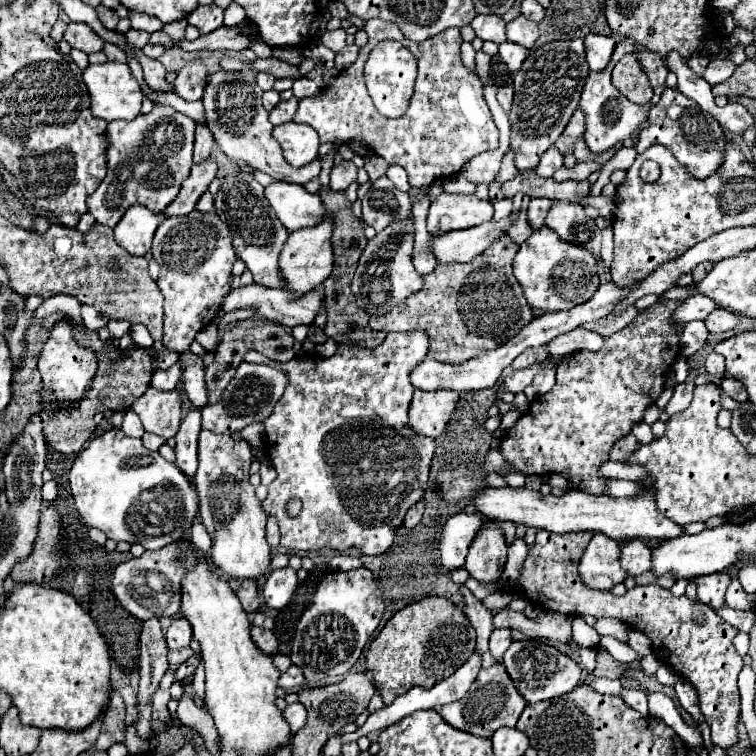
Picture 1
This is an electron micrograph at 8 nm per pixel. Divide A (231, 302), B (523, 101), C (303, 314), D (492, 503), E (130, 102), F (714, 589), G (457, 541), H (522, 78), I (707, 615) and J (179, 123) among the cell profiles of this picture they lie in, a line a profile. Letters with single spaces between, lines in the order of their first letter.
A C
B H
D
E
F
G
I
J

